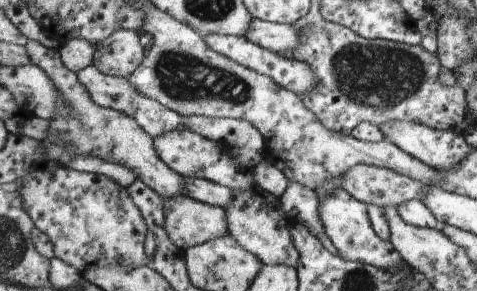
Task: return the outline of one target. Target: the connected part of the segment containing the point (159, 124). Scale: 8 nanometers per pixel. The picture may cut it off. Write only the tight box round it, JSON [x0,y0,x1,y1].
[79,64,185,139]

